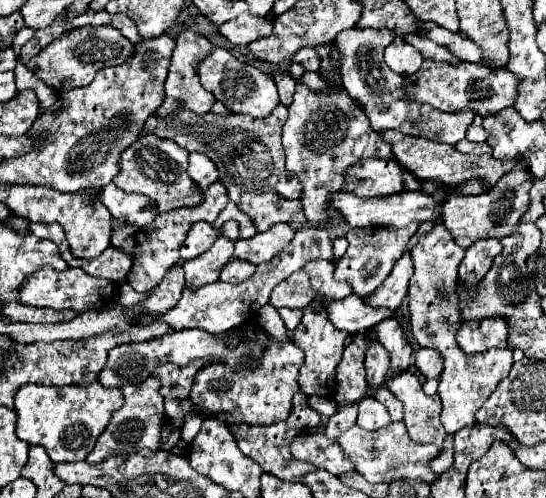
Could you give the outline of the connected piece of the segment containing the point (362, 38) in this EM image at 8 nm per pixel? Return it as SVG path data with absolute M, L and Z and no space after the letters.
M344 30L344 34L338 34L336 46L344 50L344 66L342 66L342 86L348 90L352 98L360 102L364 112L370 118L370 124L376 132L386 130L400 130L408 136L420 136L432 142L442 144L456 144L464 140L466 128L472 124L476 112L472 110L458 110L458 112L442 112L432 106L418 106L416 102L410 102L406 80L404 76L392 72L384 64L384 48L392 42L392 34L388 30Z

